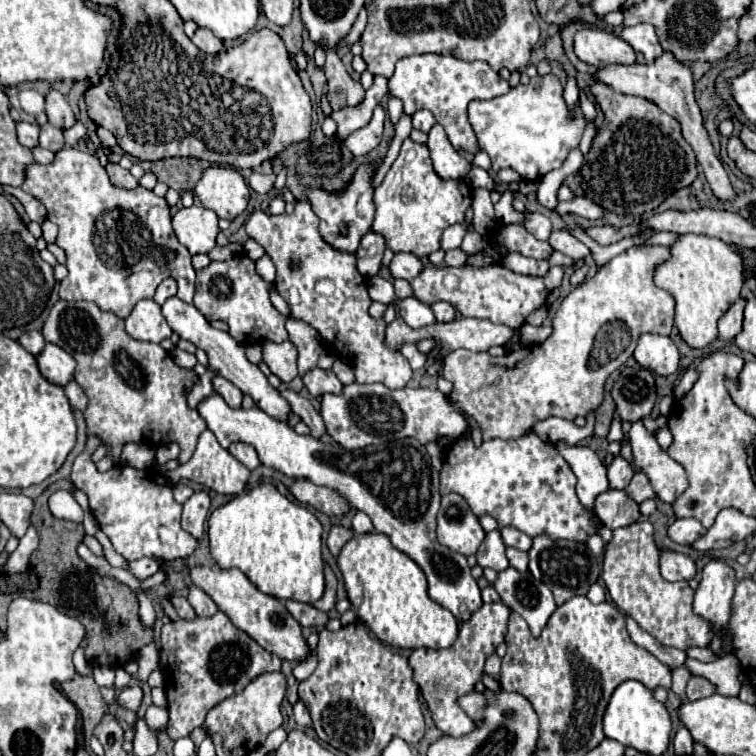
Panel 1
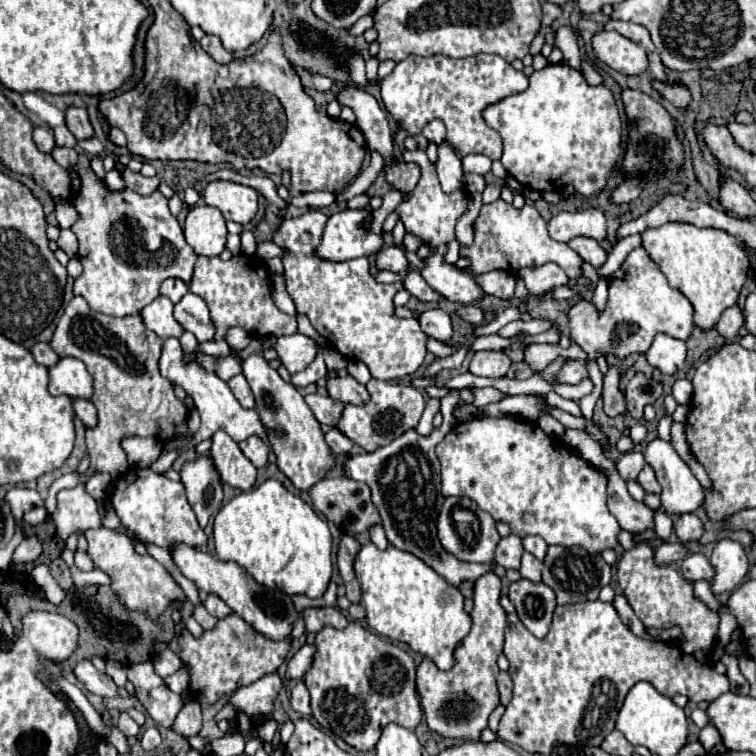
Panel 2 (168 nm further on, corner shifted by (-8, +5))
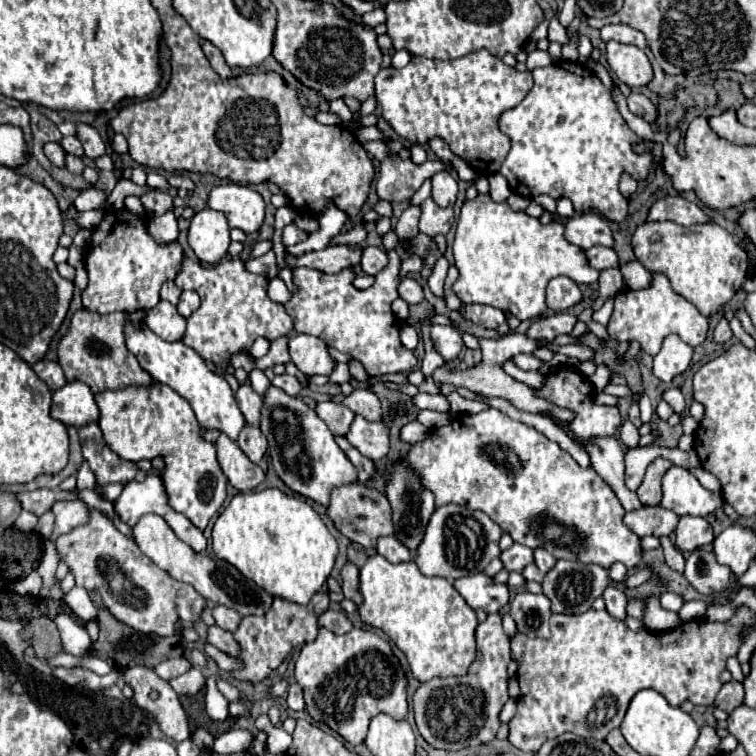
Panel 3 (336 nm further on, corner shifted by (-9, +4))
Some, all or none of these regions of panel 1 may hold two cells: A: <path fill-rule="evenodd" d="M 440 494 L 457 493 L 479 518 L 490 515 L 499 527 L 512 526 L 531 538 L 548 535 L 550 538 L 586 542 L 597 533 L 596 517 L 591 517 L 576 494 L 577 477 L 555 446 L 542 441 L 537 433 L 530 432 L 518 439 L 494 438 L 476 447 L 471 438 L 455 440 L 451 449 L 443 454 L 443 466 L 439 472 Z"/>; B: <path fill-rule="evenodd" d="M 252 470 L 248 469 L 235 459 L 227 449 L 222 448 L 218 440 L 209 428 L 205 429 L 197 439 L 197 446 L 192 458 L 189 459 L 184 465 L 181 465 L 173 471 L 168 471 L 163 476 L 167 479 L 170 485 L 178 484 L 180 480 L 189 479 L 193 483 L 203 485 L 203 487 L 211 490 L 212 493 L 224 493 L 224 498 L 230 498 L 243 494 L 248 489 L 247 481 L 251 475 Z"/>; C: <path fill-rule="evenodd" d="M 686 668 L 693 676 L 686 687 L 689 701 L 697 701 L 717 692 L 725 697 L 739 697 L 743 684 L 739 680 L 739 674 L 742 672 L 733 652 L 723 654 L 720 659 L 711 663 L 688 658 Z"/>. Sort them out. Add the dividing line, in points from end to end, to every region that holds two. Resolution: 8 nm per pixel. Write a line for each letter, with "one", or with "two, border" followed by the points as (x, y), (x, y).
A: one
B: one
C: two, border (693, 676), (696, 674), (705, 676), (713, 683), (717, 691)

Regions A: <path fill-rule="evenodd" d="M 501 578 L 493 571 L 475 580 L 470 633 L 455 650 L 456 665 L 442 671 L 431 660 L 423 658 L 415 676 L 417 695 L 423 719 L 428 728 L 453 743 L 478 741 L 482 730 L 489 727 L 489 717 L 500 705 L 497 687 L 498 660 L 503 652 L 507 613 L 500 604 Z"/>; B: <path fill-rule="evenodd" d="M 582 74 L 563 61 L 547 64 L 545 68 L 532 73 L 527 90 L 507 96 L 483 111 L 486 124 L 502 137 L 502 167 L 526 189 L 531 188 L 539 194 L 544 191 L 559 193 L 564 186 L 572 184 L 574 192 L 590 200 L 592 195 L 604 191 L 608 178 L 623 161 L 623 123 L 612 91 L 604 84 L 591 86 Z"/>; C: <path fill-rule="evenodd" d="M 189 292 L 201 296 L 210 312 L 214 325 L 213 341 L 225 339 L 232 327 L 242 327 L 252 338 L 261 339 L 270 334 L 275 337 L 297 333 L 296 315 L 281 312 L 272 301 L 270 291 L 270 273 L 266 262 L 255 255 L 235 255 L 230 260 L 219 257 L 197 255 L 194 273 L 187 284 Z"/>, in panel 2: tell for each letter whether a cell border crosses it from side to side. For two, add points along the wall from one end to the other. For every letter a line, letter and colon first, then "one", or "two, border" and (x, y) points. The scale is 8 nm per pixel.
A: one
B: one
C: one

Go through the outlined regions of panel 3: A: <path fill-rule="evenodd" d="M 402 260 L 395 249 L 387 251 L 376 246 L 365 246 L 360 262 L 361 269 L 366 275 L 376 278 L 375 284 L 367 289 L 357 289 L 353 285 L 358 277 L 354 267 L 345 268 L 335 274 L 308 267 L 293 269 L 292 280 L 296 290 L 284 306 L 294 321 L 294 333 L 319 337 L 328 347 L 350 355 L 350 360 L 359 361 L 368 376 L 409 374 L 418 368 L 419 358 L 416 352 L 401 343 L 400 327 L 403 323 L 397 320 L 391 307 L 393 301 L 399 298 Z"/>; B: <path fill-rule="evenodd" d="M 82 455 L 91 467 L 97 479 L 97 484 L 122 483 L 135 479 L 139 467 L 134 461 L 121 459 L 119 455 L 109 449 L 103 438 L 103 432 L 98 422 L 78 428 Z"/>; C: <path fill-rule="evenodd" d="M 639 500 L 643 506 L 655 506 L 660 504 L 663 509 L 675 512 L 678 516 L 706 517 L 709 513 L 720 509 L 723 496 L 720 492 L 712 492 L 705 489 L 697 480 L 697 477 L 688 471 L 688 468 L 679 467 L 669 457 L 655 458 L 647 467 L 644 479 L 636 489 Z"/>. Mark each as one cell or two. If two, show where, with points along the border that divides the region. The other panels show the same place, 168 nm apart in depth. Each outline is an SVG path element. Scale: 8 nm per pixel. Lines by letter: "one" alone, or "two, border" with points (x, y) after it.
A: two, border (386, 250), (388, 262), (374, 276)
B: one
C: two, border (673, 463), (661, 478), (660, 503)

